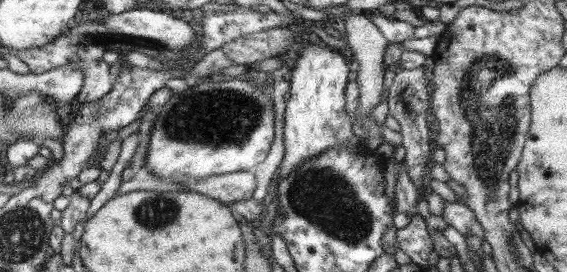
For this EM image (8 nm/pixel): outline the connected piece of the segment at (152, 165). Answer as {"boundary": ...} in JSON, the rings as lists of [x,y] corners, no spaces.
{"boundary":[[[234,77],[231,80],[218,78],[213,82],[203,82],[187,90],[173,94],[170,99],[156,109],[156,118],[146,149],[145,167],[152,175],[159,178],[181,178],[191,175],[195,179],[209,178],[210,175],[223,175],[236,171],[249,172],[265,161],[269,147],[273,143],[273,110],[271,95],[261,93],[260,87],[251,84],[245,77]]]}

